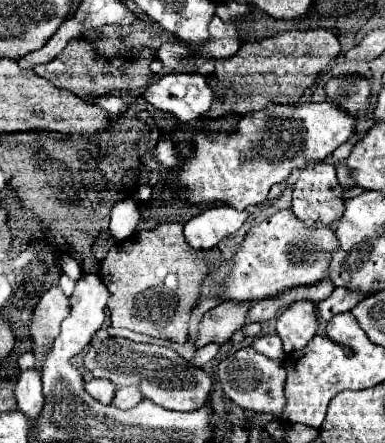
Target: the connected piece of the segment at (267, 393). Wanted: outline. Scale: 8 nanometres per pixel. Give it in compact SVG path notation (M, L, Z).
M253 347L239 349L231 357L219 363L219 379L225 395L239 407L253 413L271 413L275 419L281 419L283 413L283 385L285 385L285 367L281 359L269 359L263 353L257 353Z

